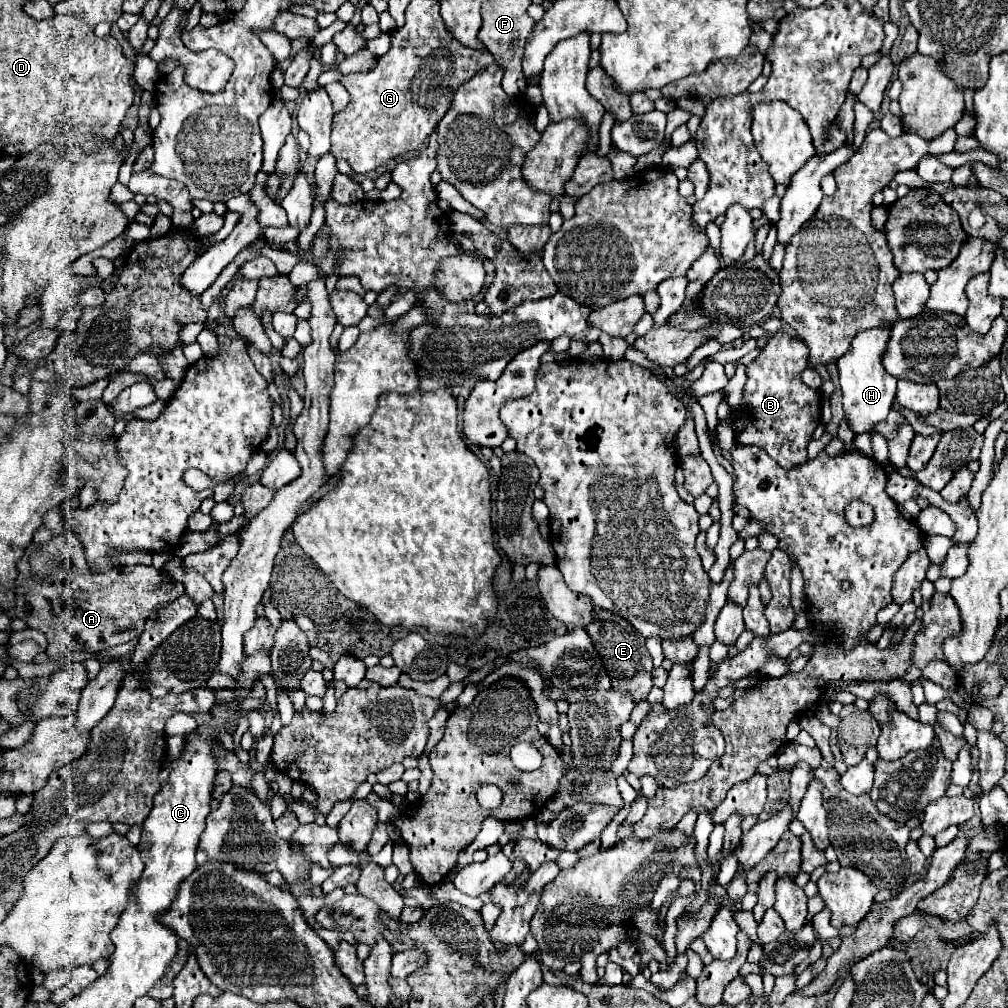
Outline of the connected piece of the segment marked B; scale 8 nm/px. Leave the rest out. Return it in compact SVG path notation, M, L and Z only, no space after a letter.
M776 333L766 343L760 357L746 365L748 381L744 385L740 411L750 417L746 417L746 425L742 425L736 433L736 441L740 445L762 447L784 469L792 469L808 461L806 447L822 419L822 399L818 389L804 385L800 379L800 373L806 369L804 347L806 345L800 339L788 333Z

